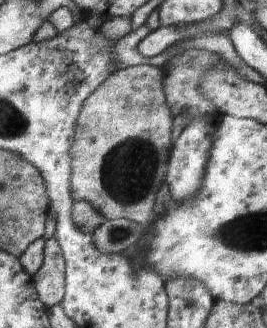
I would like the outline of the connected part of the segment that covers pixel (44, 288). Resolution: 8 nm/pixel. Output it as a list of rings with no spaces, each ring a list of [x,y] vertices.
[[[57,233],[46,241],[46,259],[43,269],[35,275],[37,291],[41,299],[51,309],[61,306],[67,292],[67,267],[65,254]]]

